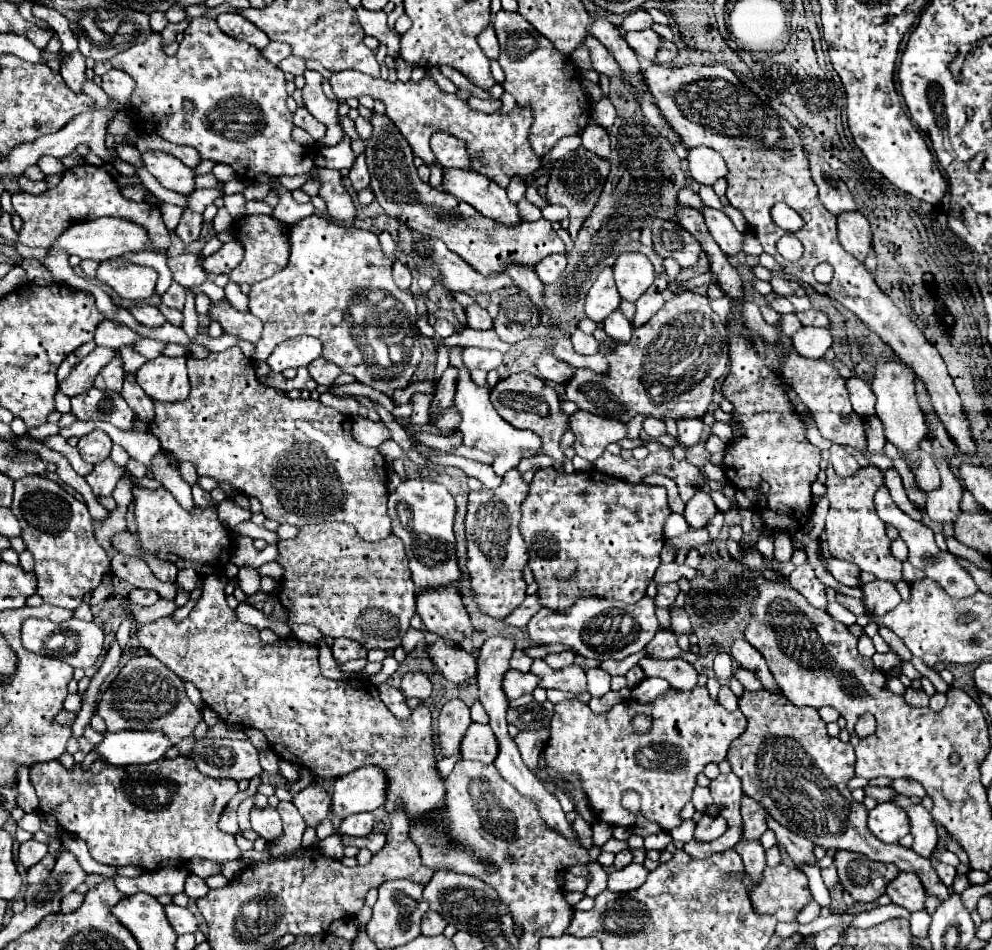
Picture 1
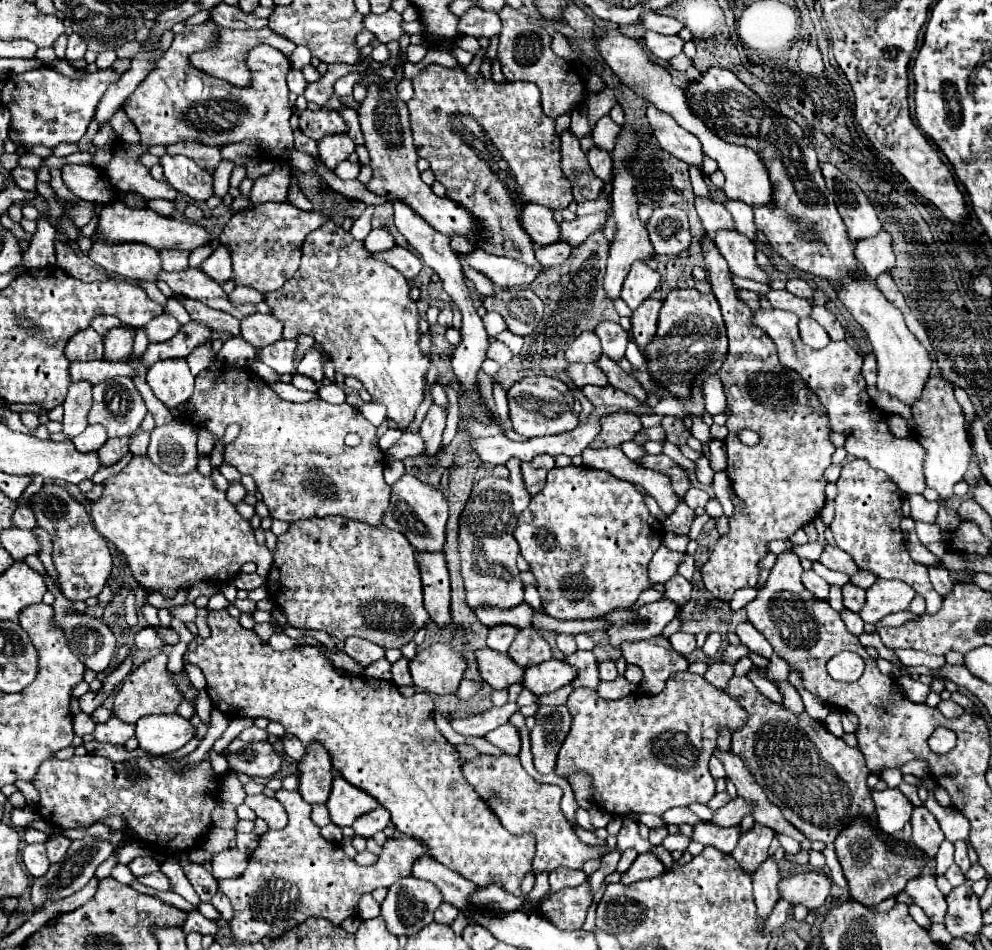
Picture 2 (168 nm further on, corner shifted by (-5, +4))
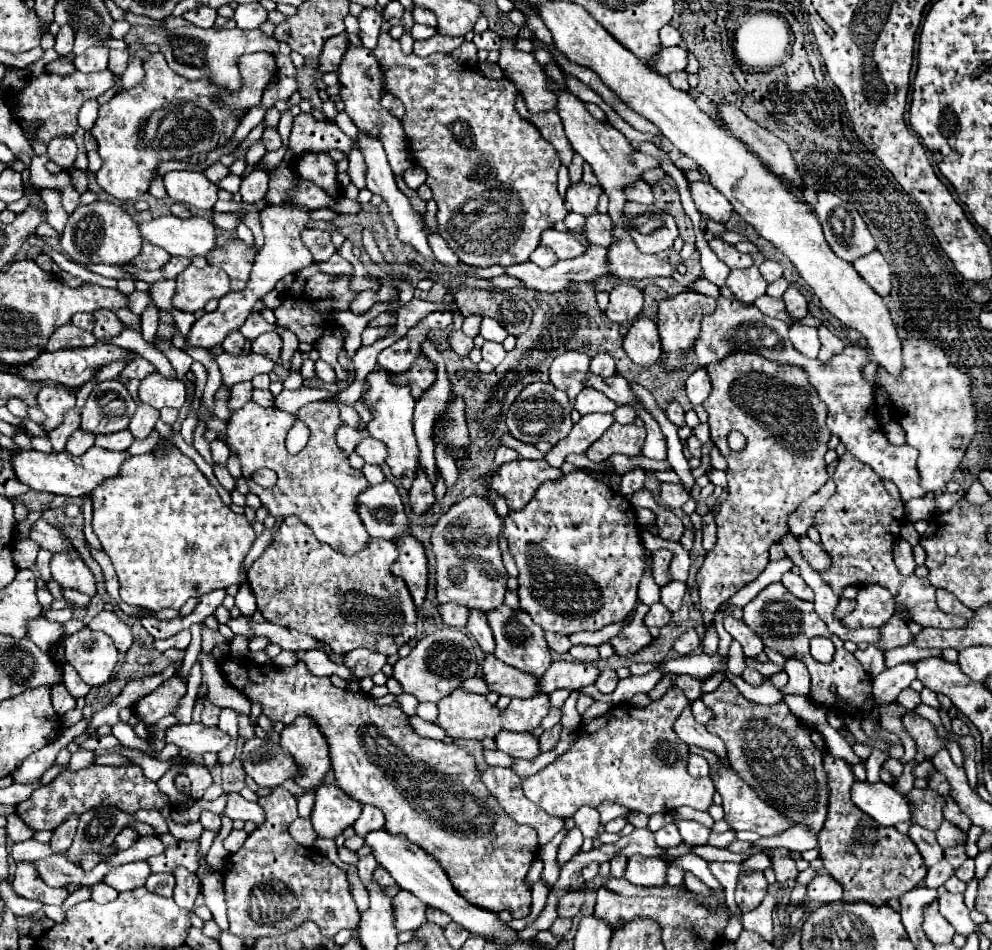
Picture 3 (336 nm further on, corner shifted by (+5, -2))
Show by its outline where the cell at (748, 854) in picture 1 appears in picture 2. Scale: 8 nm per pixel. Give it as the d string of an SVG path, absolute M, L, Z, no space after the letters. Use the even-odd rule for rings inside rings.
M768 857L760 869L754 873L752 877L754 881L754 899L756 899L756 907L758 907L758 933L764 931L762 921L766 921L766 917L772 913L774 905L778 903L778 881L780 881L780 873L778 873L778 865L772 857Z

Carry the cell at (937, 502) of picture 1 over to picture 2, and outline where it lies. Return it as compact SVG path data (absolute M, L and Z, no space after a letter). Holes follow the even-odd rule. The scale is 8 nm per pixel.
M938 375L930 377L924 385L922 397L914 403L912 419L914 419L914 435L926 449L924 457L926 485L936 489L940 493L940 499L946 501L952 497L954 485L962 481L972 457L972 443L964 425L964 411L954 397L954 385L944 377Z

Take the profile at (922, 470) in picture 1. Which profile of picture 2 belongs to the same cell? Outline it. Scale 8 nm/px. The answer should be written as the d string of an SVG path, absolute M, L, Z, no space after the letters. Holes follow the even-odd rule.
M758 309L752 311L752 325L762 329L778 347L778 357L784 367L794 369L816 393L822 405L828 409L828 419L832 431L846 435L844 449L860 459L866 459L874 469L882 469L904 493L922 493L926 489L924 483L924 449L918 445L914 435L898 439L890 433L888 423L884 417L876 417L876 405L870 401L866 393L866 381L860 373L862 369L862 355L854 351L846 341L828 343L824 349L810 349L800 341L798 333L798 317L790 311L780 309Z

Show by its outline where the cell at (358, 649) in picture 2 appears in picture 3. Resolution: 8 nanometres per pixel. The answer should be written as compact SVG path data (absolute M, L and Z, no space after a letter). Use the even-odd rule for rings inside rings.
M354 649L344 655L344 665L354 673L354 679L372 677L386 663L386 657L368 649Z

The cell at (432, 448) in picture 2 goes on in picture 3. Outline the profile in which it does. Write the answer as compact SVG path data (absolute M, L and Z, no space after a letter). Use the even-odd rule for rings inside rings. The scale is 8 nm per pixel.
M418 465L414 483L410 487L410 505L416 513L424 513L434 503L434 485L428 479L428 473Z

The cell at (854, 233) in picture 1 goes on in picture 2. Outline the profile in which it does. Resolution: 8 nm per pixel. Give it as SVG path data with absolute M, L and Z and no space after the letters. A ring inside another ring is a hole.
M880 231L878 237L858 241L854 255L858 259L860 269L866 271L872 279L876 279L882 273L890 273L896 267L892 253L892 239L886 231Z

